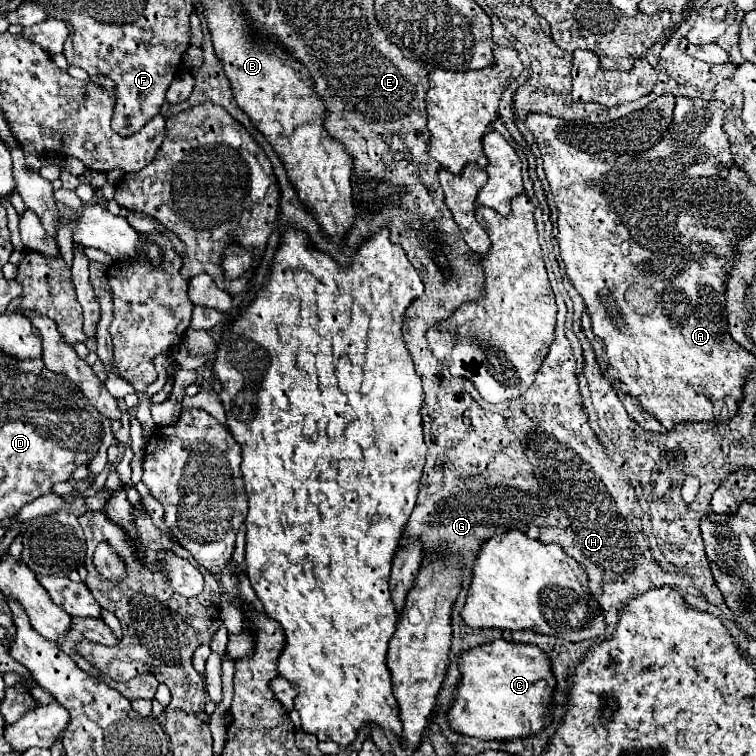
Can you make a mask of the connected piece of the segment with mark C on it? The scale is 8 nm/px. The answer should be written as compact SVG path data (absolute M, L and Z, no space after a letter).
M506 639L482 643L458 657L458 669L462 677L456 685L456 699L446 715L456 733L508 741L538 733L550 723L550 717L544 715L548 715L546 707L556 681L548 657L536 645Z

